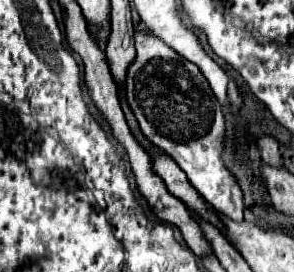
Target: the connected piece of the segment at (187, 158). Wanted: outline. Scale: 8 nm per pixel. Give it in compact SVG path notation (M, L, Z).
M136 32L136 60L126 74L126 100L134 112L142 134L170 154L186 172L192 186L218 212L234 222L242 222L242 190L222 162L224 146L224 108L214 98L206 78L180 54L174 54L160 38Z

